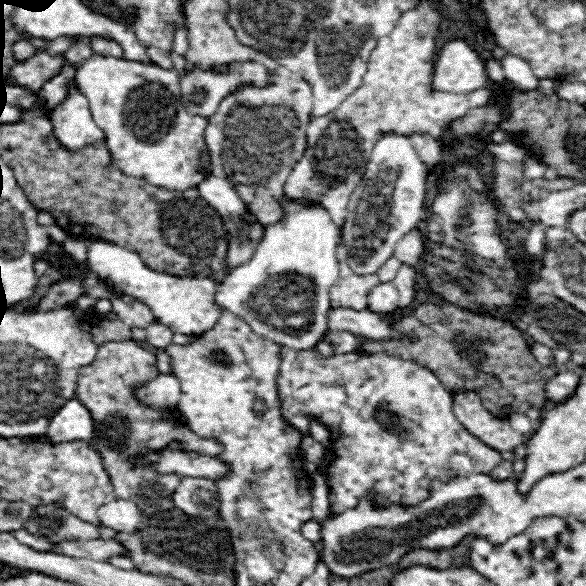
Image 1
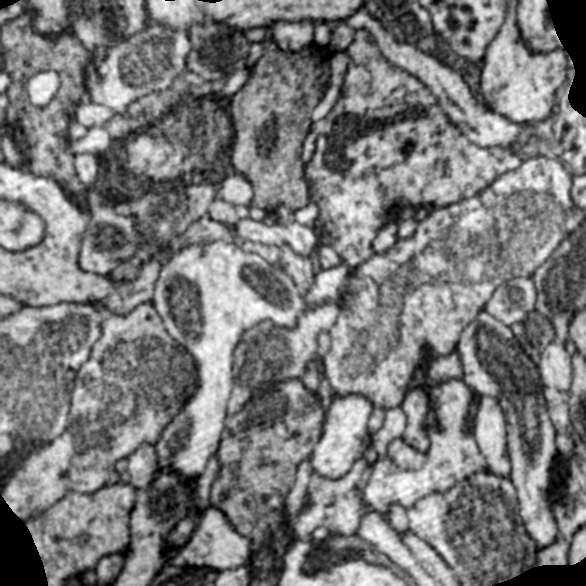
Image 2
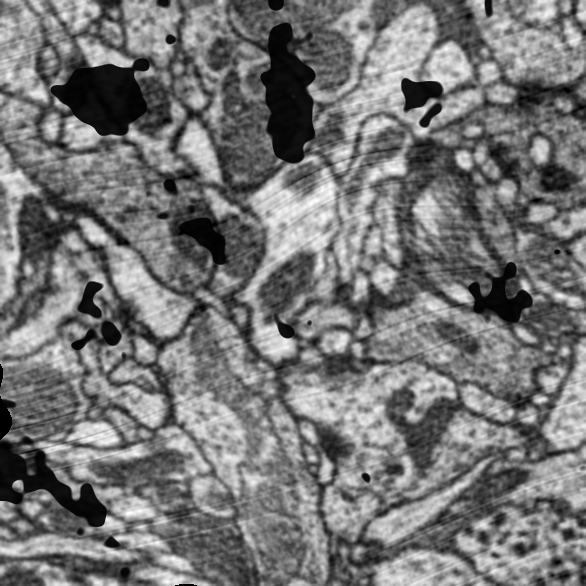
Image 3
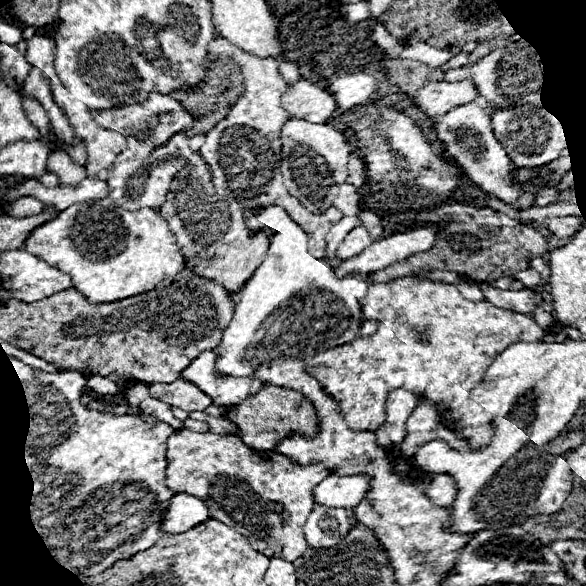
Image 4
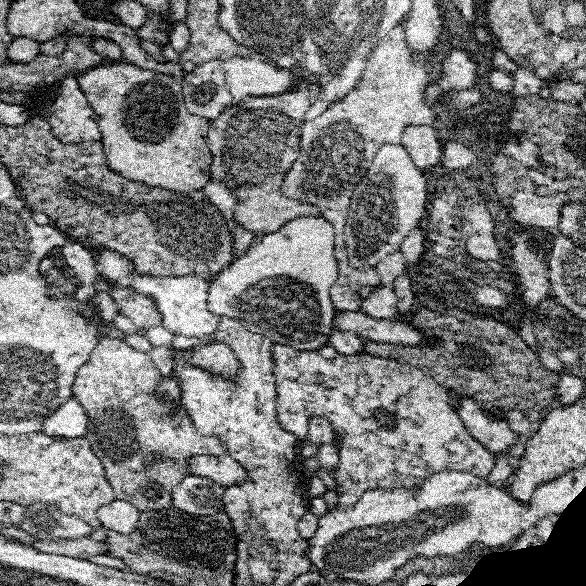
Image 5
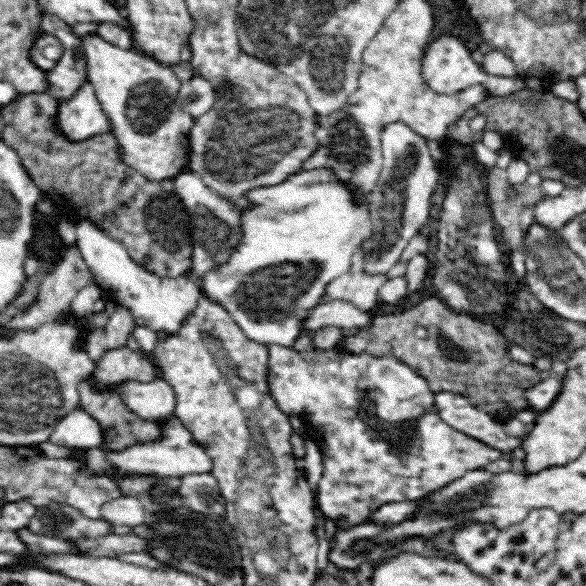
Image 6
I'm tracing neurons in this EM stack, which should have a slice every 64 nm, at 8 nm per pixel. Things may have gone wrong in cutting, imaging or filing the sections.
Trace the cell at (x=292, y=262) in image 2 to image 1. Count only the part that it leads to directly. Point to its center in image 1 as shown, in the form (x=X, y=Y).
(x=341, y=319)

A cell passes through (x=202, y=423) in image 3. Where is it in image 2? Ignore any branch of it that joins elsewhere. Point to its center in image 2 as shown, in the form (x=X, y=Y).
(x=421, y=294)

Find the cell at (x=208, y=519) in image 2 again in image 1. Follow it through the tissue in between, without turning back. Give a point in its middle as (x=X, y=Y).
(x=74, y=121)

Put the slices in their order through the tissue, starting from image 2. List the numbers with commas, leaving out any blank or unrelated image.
2, 3, 6, 1, 5, 4

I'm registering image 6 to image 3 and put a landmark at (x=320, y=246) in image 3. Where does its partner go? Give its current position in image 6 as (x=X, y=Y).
(x=348, y=249)

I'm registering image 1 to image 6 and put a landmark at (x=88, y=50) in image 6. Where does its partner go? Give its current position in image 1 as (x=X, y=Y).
(x=79, y=63)

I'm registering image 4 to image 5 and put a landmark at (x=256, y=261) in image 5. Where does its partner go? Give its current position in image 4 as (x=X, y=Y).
(x=256, y=298)

